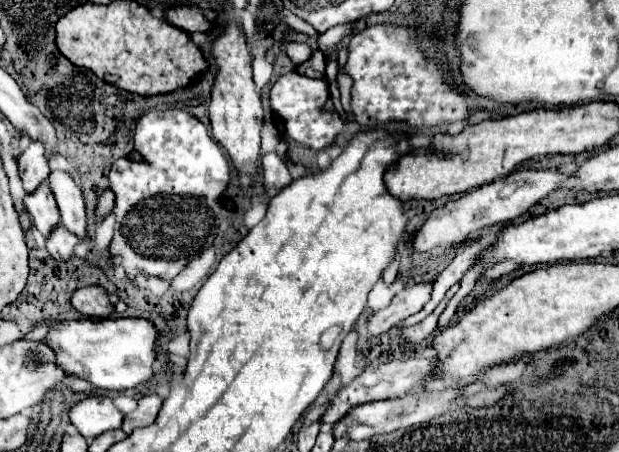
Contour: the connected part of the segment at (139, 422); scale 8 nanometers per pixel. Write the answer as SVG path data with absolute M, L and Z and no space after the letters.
M157 394L141 396L141 398L139 398L139 406L137 406L137 410L125 416L123 430L125 430L127 434L131 434L135 428L151 426L151 424L155 422L159 410L161 410L161 404L163 404L163 398L157 396Z

